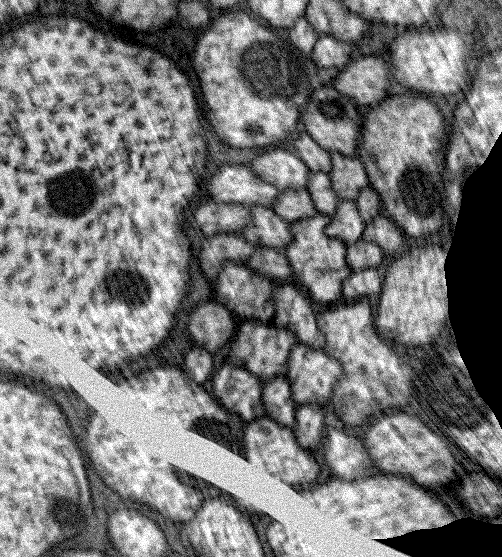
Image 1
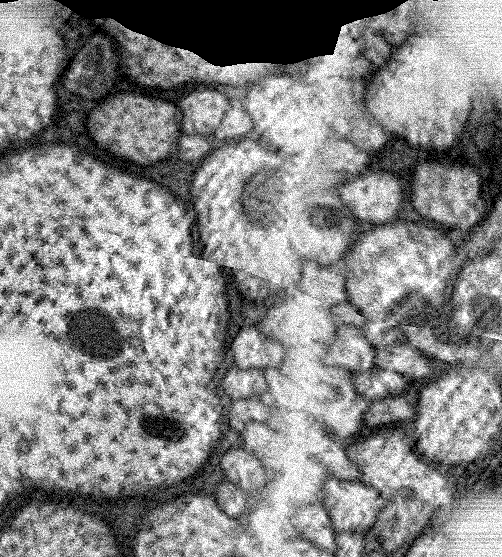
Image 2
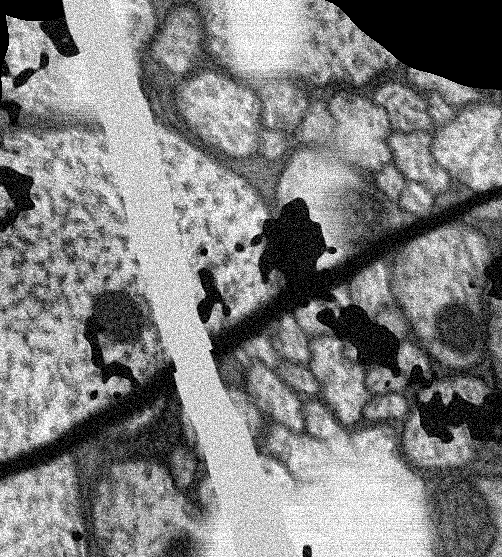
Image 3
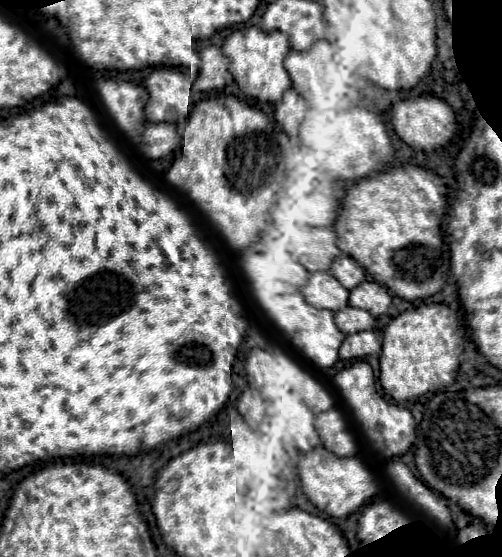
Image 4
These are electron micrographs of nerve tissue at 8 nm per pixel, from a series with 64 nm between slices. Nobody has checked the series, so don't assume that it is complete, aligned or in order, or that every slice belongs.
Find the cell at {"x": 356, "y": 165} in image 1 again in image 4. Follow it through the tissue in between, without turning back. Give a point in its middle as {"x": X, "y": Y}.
{"x": 317, "y": 248}

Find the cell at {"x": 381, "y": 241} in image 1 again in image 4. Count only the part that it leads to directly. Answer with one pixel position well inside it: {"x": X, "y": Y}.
{"x": 369, "y": 297}

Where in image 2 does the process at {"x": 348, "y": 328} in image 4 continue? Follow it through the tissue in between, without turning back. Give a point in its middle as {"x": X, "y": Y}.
{"x": 378, "y": 383}

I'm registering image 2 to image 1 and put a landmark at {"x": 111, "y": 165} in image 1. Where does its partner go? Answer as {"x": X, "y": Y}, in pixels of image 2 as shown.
{"x": 137, "y": 315}

